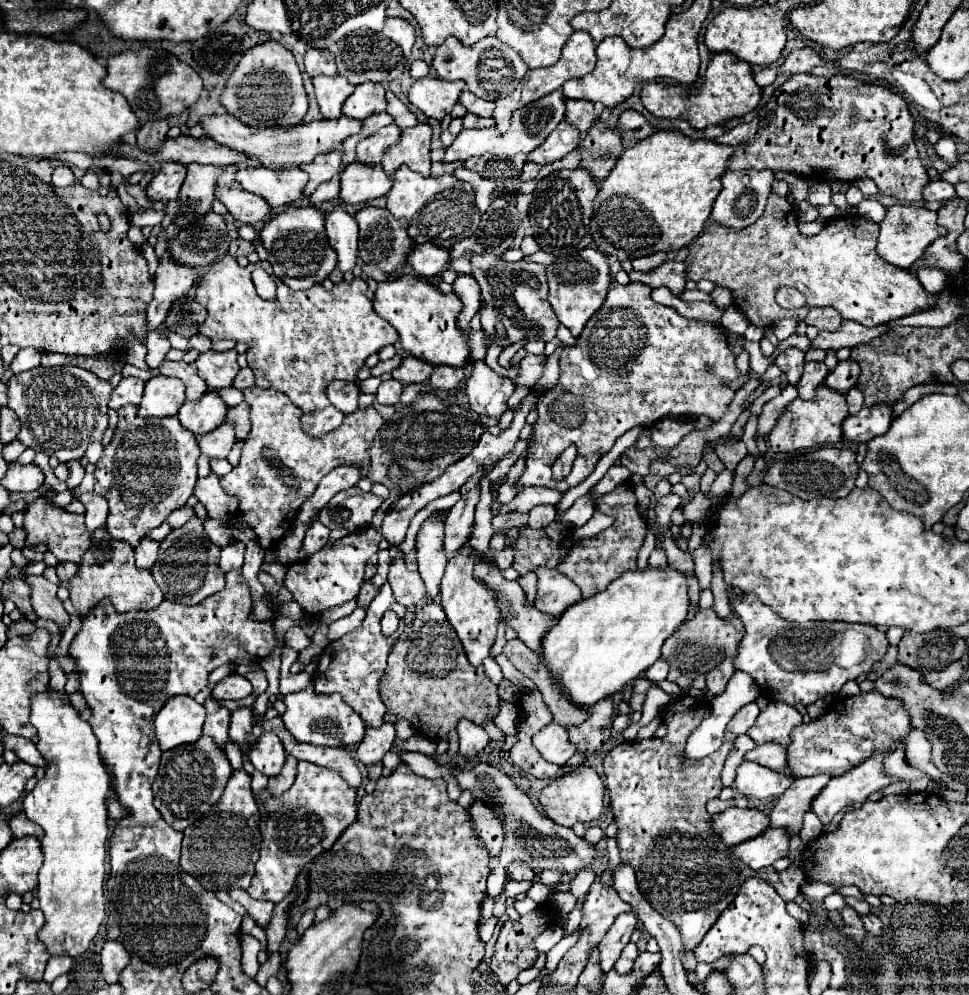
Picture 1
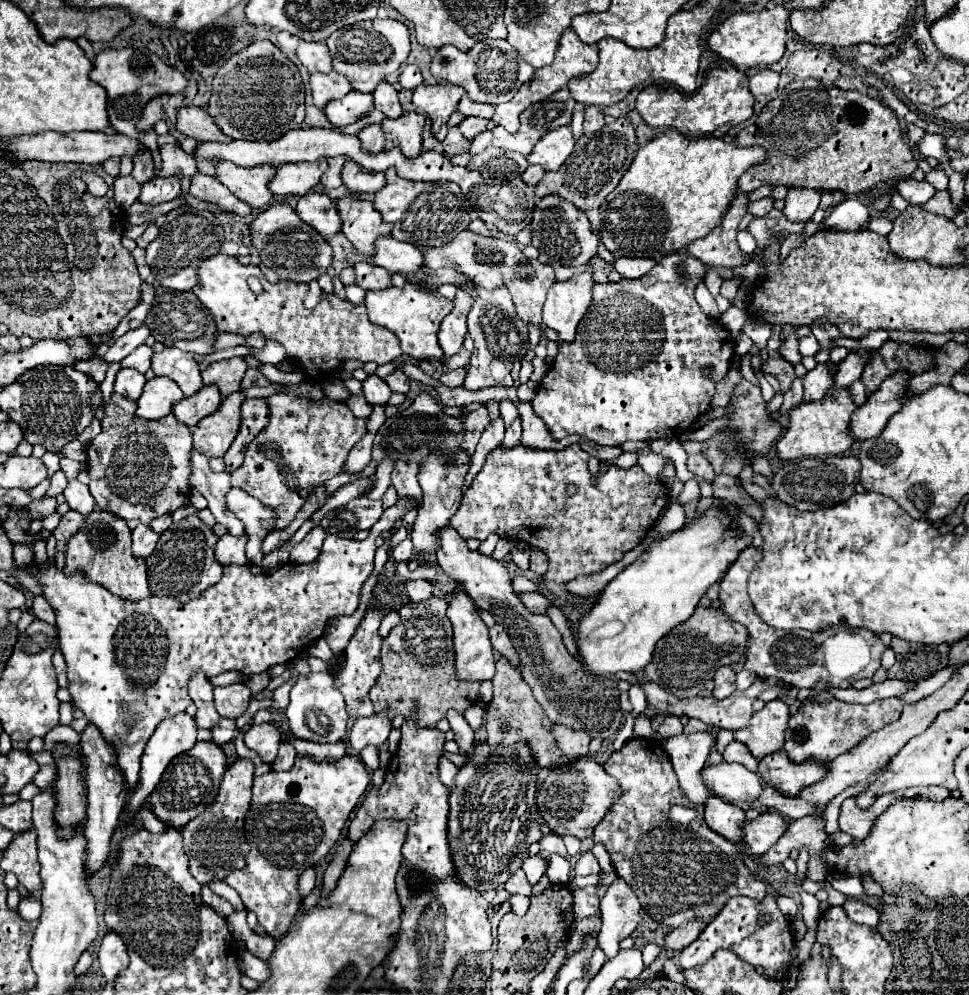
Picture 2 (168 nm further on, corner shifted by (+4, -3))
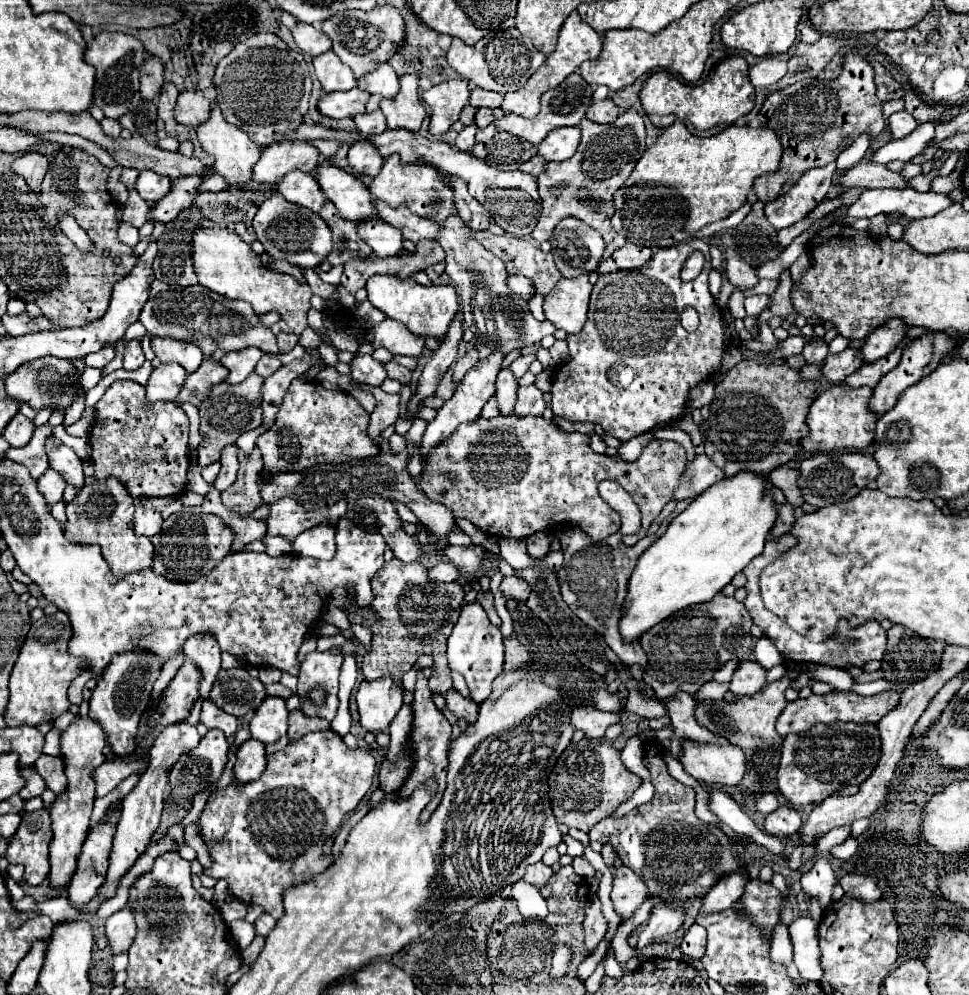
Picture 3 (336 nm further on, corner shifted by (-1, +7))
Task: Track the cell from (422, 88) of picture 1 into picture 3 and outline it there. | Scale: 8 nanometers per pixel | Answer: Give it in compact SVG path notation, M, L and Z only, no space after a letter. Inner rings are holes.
M448 80L422 92L424 102L432 110L430 134L440 136L450 130L450 126L458 120L460 110L468 104L468 96L470 90L466 80Z

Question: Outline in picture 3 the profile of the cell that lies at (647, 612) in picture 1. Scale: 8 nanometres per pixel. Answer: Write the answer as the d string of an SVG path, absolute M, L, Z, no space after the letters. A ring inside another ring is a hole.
M736 474L734 478L724 478L722 482L704 490L684 512L680 512L668 524L666 532L638 558L634 572L628 580L628 592L622 604L622 618L618 624L622 642L638 642L646 630L650 630L670 614L714 598L734 578L734 574L738 574L752 558L762 554L766 534L772 528L774 520L774 500L766 494L764 484L756 474Z

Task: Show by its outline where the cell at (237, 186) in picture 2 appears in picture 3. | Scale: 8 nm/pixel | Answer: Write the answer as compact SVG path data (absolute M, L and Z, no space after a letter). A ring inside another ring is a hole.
M212 106L210 120L208 120L206 124L198 126L196 132L198 132L198 140L200 140L202 148L204 148L204 150L212 156L212 160L214 160L214 164L212 164L214 172L218 172L220 176L224 176L226 182L228 182L230 186L236 186L236 188L244 188L244 186L248 186L248 184L252 182L252 168L254 168L254 164L258 162L258 158L260 158L262 148L260 148L256 142L252 142L240 128L230 126L230 124L222 118L218 106ZM230 140L236 140L236 142L230 146Z

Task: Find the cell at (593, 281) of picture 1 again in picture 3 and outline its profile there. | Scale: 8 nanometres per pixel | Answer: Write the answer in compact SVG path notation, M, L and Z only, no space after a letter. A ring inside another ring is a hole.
M588 274L578 278L562 278L552 294L544 298L544 314L556 326L566 330L568 334L578 334L586 322L588 300L590 300L592 284L588 282Z

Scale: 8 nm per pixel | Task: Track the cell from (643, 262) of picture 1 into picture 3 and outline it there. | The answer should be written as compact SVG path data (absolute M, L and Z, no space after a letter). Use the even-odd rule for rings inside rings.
M626 244L622 248L618 248L612 258L618 264L618 268L622 270L634 270L644 266L652 256L652 250L646 246L638 246L638 244Z

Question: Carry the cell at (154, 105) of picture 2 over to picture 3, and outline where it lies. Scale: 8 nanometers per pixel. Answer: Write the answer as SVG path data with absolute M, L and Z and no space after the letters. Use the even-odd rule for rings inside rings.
M148 56L140 74L140 94L144 100L156 100L164 86L164 66L158 58Z

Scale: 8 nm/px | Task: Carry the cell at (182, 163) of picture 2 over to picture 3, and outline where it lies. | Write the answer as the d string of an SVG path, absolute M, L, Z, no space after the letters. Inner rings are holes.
M166 82L166 84L164 84L164 88L162 88L162 92L160 92L160 96L158 96L158 102L156 102L158 118L162 118L162 120L164 120L164 124L166 124L166 128L164 128L164 130L166 130L166 132L168 132L168 136L172 136L172 138L178 138L178 132L176 132L178 122L174 120L176 98L178 98L176 86L174 86L174 84L170 84L170 82Z

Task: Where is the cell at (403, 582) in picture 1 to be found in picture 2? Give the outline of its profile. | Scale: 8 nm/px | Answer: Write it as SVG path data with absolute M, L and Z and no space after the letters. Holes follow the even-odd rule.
M409 580L405 584L405 594L409 600L413 602L419 602L419 600L427 600L431 594L435 592L433 584L427 582L427 580Z

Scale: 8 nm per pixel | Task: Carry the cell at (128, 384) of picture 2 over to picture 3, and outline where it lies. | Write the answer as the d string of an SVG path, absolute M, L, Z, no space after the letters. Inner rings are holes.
M132 340L124 352L124 370L136 370L144 362L144 352L140 348L140 340Z

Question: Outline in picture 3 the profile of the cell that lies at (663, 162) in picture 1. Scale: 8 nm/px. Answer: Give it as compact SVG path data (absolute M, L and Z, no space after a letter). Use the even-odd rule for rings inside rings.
M674 122L658 136L654 146L646 148L628 176L628 184L616 190L612 226L628 242L648 248L666 248L680 240L686 242L706 224L738 210L746 202L754 178L778 170L780 156L782 144L768 128L732 124L716 136L700 138L684 122Z

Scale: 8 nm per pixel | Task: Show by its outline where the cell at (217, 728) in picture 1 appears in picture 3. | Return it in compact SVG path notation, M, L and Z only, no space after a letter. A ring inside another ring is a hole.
M196 634L194 638L188 638L186 646L184 646L184 656L188 656L196 668L200 670L200 698L208 700L212 684L220 672L220 650L218 650L218 642L214 642L214 636L210 634Z

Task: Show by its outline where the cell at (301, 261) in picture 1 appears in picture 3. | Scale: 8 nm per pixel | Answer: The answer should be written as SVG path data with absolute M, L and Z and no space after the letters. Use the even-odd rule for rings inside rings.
M272 194L260 204L252 226L256 238L264 244L266 252L274 260L286 260L298 268L316 268L332 252L332 230L328 228L328 224L318 214L302 210L302 206L288 202L286 198L282 198L282 194Z

